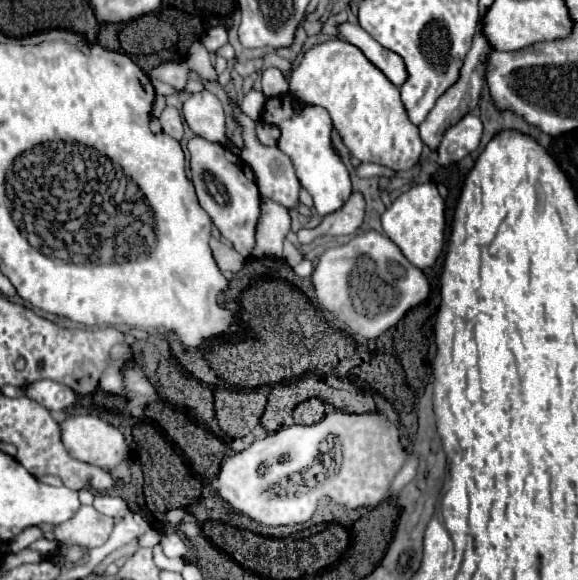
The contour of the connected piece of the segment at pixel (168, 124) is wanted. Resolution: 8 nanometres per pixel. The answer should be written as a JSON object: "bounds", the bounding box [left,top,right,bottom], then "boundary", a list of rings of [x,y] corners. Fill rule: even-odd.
{"bounds":[159,106,183,140],"boundary":[[[167,106],[167,108],[161,112],[159,122],[161,122],[165,134],[169,134],[169,136],[175,138],[175,140],[181,140],[181,138],[183,138],[183,118],[181,118],[181,112],[179,112],[177,108]]]}

